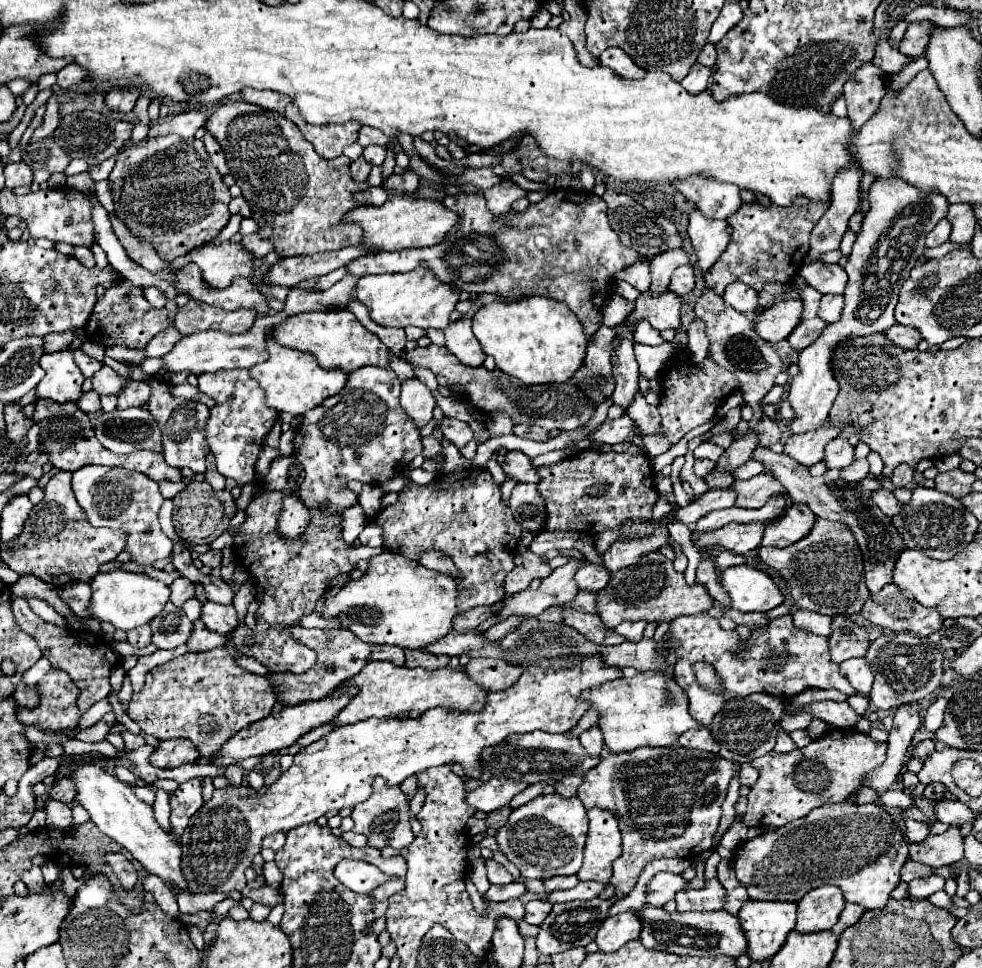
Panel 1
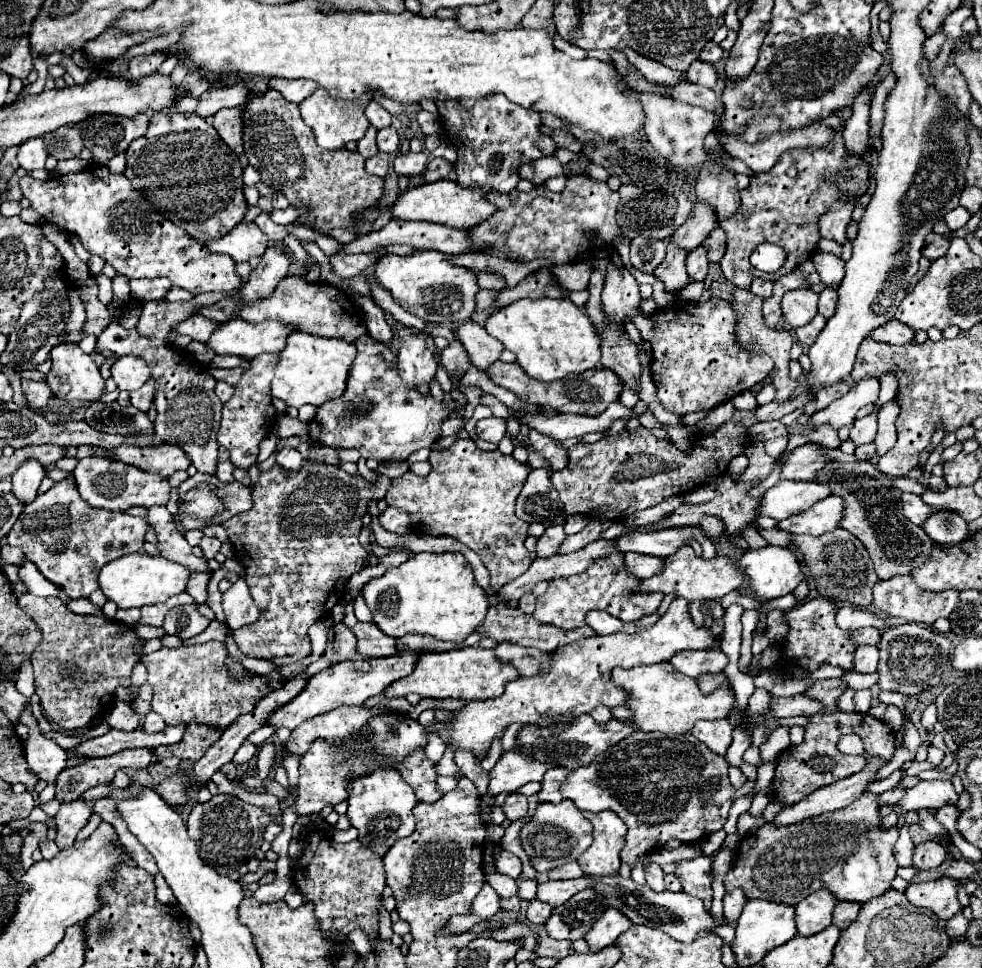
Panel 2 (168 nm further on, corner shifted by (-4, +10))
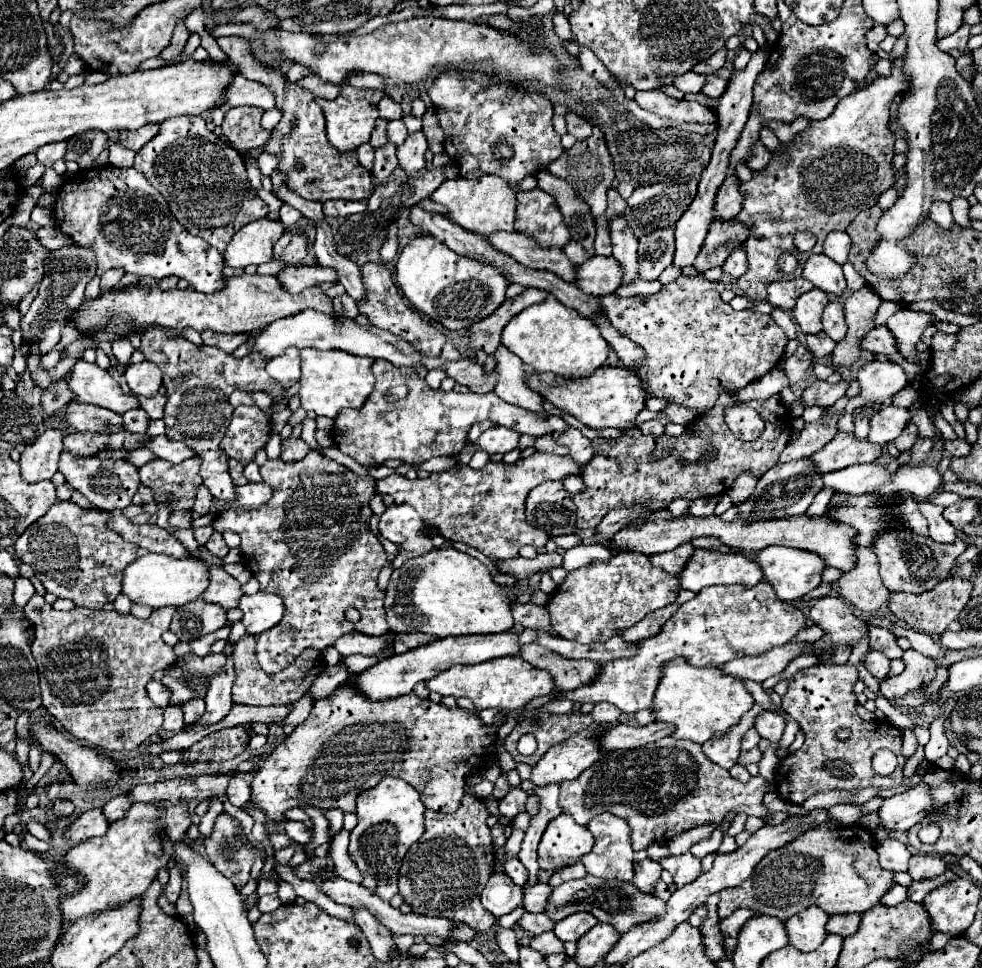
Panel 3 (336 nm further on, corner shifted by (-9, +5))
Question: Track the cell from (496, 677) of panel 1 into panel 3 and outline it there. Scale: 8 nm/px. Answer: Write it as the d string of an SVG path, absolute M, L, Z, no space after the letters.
M553 652L543 656L543 660L537 666L549 670L555 678L555 686L565 692L573 688L581 688L581 684L589 684L589 680L593 680L593 676L599 672L597 662L571 660Z

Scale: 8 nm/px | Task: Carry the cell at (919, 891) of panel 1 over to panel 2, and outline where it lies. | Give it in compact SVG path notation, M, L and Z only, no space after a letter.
M940 877L934 881L910 883L904 891L908 901L916 907L928 907L942 919L950 919L962 905L956 899L956 887L960 883L950 877Z

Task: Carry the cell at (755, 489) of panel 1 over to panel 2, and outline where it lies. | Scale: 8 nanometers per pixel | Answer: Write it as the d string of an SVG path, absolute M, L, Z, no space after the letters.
M806 443L790 453L782 453L774 467L780 467L780 479L786 481L814 481L816 471L824 467L826 457L818 453L818 443Z

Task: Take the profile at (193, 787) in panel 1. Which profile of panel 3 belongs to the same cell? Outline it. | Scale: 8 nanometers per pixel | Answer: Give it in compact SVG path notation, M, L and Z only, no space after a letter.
M343 662L335 664L335 666L327 666L325 672L317 678L317 682L313 682L309 692L315 696L315 700L323 698L323 696L327 696L327 692L333 692L337 686L341 686L349 676L351 674Z

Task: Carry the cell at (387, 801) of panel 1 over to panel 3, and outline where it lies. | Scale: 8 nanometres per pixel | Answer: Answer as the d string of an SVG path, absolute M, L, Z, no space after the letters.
M383 778L373 790L361 792L357 796L357 820L359 820L357 826L351 830L349 856L355 862L355 866L359 868L359 872L369 874L369 876L373 876L377 880L375 894L385 898L385 900L391 900L397 894L397 878L399 878L399 868L401 868L401 862L405 858L405 852L423 834L423 828L425 828L425 806L419 800L419 792L411 784L407 784L401 778Z

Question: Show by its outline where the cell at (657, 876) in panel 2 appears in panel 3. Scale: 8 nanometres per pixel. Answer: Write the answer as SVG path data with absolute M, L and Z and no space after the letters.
M647 858L643 862L639 862L639 872L637 872L637 864L635 864L635 878L633 878L633 886L637 886L641 892L651 892L653 884L659 880L663 868L659 862Z

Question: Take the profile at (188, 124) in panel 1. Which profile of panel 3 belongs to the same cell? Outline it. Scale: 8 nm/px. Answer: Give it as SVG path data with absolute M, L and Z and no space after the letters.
M237 74L233 84L225 92L225 104L233 106L259 106L263 110L275 108L275 94L261 82L251 82Z

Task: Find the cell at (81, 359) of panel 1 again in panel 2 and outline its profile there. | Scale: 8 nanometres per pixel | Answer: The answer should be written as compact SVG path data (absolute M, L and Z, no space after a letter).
M118 321L110 323L100 333L94 353L100 353L100 351L144 357L156 381L156 395L154 395L154 405L158 411L154 421L156 435L160 437L160 441L180 447L190 457L190 461L196 465L198 471L214 473L216 457L218 457L216 433L220 423L222 403L214 395L214 379L204 373L204 365L200 367L186 353L172 351L168 341L148 341L140 337L136 329L124 329Z

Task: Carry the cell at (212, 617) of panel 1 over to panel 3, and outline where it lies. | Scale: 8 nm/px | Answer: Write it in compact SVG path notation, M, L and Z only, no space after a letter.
M257 592L253 596L243 596L239 600L243 610L243 624L249 634L261 634L281 622L285 614L283 600L269 592Z

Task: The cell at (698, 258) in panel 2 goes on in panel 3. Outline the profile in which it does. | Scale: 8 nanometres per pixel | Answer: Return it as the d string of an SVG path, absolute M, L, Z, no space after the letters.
M713 220L707 232L707 238L701 246L701 252L697 256L697 260L693 262L693 266L697 268L697 272L705 272L713 266L723 266L725 260L731 256L731 252L735 250L735 246L741 242L741 246L745 244L745 240L749 238L749 228L745 228L745 224L733 220Z

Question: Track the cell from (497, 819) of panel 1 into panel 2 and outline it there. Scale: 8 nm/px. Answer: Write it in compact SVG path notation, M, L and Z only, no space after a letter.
M510 793L506 797L502 809L510 821L518 821L520 817L524 817L528 813L528 801L522 793Z

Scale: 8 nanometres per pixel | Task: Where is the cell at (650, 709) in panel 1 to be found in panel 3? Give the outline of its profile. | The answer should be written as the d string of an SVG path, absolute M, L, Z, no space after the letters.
M671 660L665 666L661 684L653 698L657 720L675 724L677 730L673 736L687 738L697 744L705 744L711 738L721 738L723 732L729 732L729 728L735 726L753 704L755 700L741 678L725 674L719 666L695 668L687 660Z

